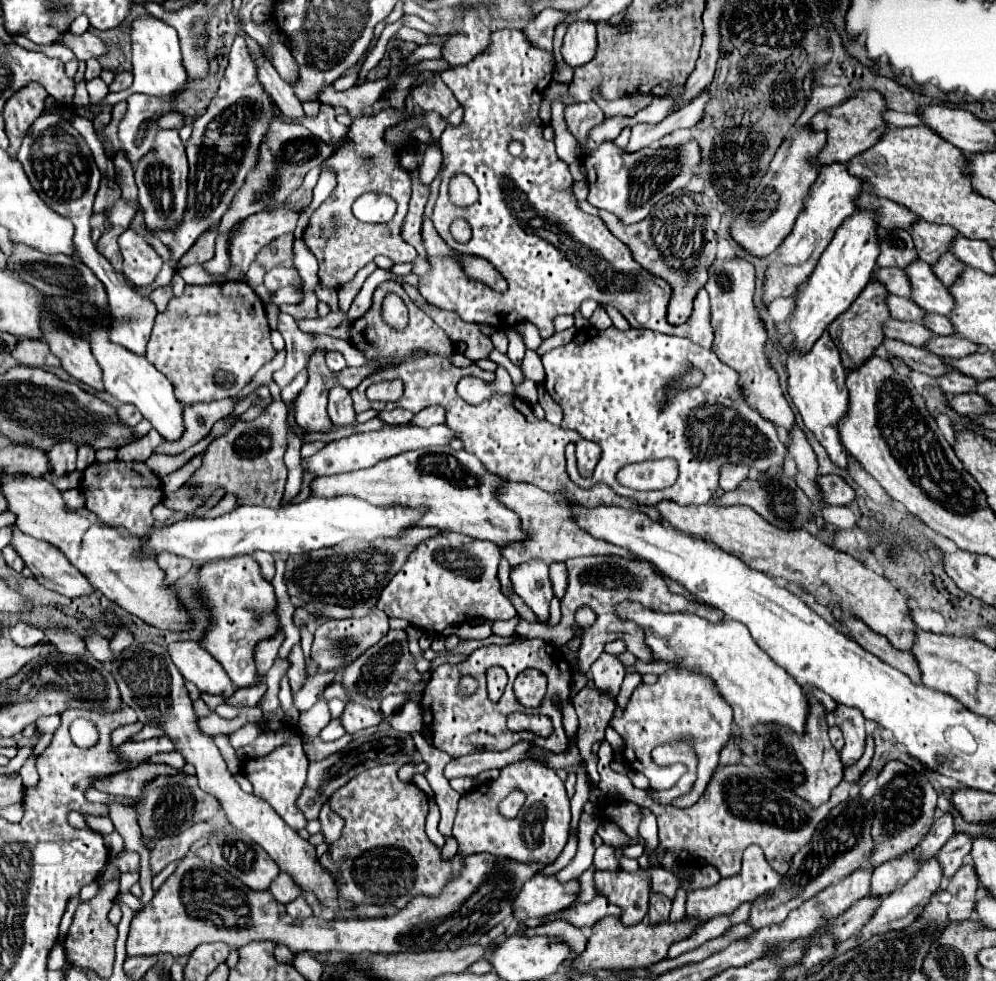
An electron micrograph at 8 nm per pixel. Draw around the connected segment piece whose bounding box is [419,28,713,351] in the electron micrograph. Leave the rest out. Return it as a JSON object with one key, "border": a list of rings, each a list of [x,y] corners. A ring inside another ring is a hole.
{"border":[[[498,29],[491,35],[491,45],[485,53],[477,55],[469,65],[457,65],[457,69],[447,69],[441,73],[445,85],[453,91],[457,101],[463,105],[465,115],[461,125],[447,125],[443,131],[439,145],[443,151],[443,169],[441,169],[441,185],[439,197],[431,215],[431,221],[437,233],[445,239],[449,247],[459,253],[469,253],[483,257],[499,269],[499,273],[507,279],[509,289],[505,293],[495,293],[485,285],[477,285],[465,277],[462,267],[453,255],[447,257],[428,257],[431,269],[419,282],[419,292],[431,305],[455,311],[463,321],[469,323],[489,323],[493,327],[511,327],[519,321],[529,321],[539,327],[541,337],[547,339],[553,335],[553,319],[557,315],[573,315],[585,299],[595,299],[601,307],[615,307],[631,327],[653,329],[667,335],[687,337],[693,343],[713,351],[713,329],[709,321],[709,295],[705,289],[697,291],[693,301],[693,313],[683,325],[671,325],[667,321],[667,303],[673,295],[669,283],[661,277],[653,277],[649,271],[641,269],[629,247],[621,243],[613,233],[609,233],[607,225],[601,217],[587,215],[579,209],[577,199],[571,191],[573,177],[567,165],[557,157],[555,143],[543,137],[543,121],[539,119],[541,93],[551,83],[551,55],[543,49],[533,47],[519,29]],[[511,139],[519,139],[523,143],[523,153],[519,157],[511,157],[507,153],[507,143]],[[453,173],[467,173],[479,189],[479,203],[471,207],[453,207],[447,195],[447,183]],[[463,217],[471,227],[471,239],[467,243],[457,243],[449,231],[451,223]]]}

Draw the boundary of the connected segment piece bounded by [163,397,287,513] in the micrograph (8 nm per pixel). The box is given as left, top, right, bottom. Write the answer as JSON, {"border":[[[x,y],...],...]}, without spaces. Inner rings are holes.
{"border":[[[275,397],[257,419],[235,423],[227,435],[213,439],[203,453],[201,469],[197,469],[181,489],[167,493],[163,505],[175,511],[191,513],[197,507],[207,505],[213,491],[223,489],[225,493],[233,493],[239,505],[265,505],[277,509],[287,483],[287,467],[283,463],[283,453],[287,449],[285,415],[285,403]],[[189,493],[193,493],[193,497],[189,497]]]}

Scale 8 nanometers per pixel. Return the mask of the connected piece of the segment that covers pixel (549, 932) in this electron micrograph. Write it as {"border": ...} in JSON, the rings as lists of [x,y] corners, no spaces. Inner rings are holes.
{"border":[[[556,920],[542,926],[527,928],[523,930],[526,937],[550,936],[560,937],[567,943],[574,954],[582,953],[585,950],[591,929],[579,929],[563,920]]]}

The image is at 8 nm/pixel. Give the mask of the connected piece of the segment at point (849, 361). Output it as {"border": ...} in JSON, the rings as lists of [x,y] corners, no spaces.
{"border":[[[869,281],[869,285],[859,293],[857,301],[853,301],[853,305],[845,313],[841,313],[841,317],[837,317],[833,325],[829,325],[829,333],[837,343],[841,361],[847,369],[861,365],[883,343],[883,327],[889,321],[889,309],[885,305],[887,295],[889,291],[885,289],[885,285],[881,285],[881,281]]]}

